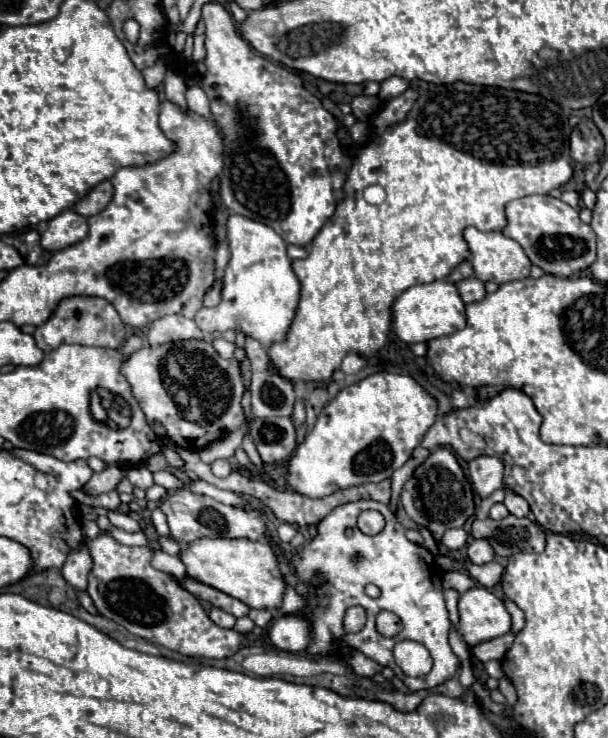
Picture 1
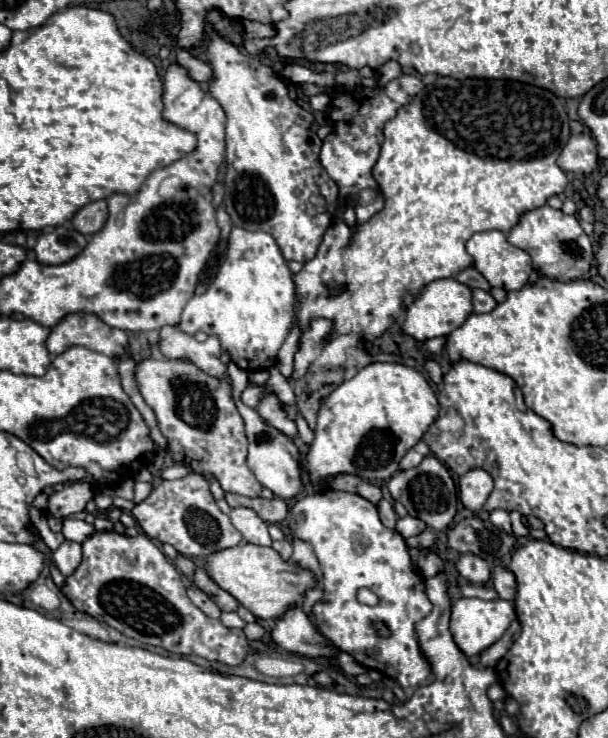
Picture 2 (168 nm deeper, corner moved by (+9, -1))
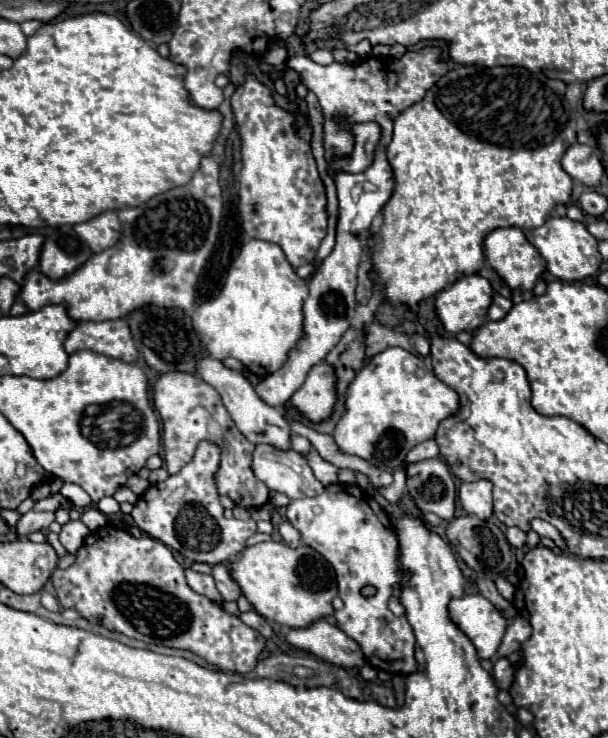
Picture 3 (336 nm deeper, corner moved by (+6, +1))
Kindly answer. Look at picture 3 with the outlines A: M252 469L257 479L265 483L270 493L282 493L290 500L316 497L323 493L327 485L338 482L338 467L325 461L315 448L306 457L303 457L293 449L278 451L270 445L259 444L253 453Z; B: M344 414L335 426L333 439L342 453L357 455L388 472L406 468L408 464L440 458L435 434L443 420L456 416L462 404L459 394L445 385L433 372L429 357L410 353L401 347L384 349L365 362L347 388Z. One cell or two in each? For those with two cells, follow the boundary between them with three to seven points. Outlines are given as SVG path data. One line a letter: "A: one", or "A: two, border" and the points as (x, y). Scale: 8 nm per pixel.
A: two, border (306, 457), (312, 474), (325, 486)
B: two, border (433, 438), (419, 442), (405, 456), (407, 464)

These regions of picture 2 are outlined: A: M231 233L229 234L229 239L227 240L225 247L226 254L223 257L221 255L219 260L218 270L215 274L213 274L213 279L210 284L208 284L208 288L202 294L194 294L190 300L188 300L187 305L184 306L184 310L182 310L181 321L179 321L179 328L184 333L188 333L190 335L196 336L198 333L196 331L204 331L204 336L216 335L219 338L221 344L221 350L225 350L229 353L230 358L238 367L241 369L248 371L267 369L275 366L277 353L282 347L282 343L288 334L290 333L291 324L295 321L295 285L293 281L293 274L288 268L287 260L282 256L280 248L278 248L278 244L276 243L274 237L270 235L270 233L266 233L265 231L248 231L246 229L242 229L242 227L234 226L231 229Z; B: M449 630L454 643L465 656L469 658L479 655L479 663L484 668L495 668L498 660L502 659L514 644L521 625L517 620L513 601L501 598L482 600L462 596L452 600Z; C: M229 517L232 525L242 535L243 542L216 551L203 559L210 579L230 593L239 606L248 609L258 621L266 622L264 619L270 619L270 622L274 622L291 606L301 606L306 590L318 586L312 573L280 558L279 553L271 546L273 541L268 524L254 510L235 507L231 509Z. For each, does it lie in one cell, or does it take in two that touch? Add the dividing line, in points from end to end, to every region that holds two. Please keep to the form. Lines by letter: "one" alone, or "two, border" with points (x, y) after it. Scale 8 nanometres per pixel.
A: one
B: two, border (516, 620), (505, 629), (499, 638), (478, 654)
C: two, border (243, 540), (257, 543), (270, 546)

